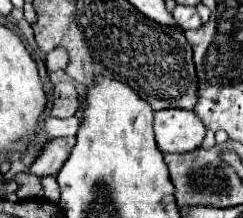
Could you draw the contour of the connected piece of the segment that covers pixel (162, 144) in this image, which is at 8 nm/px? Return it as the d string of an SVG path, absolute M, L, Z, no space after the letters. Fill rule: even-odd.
M158 110L154 112L154 134L158 148L166 152L190 152L204 140L204 124L192 110Z

